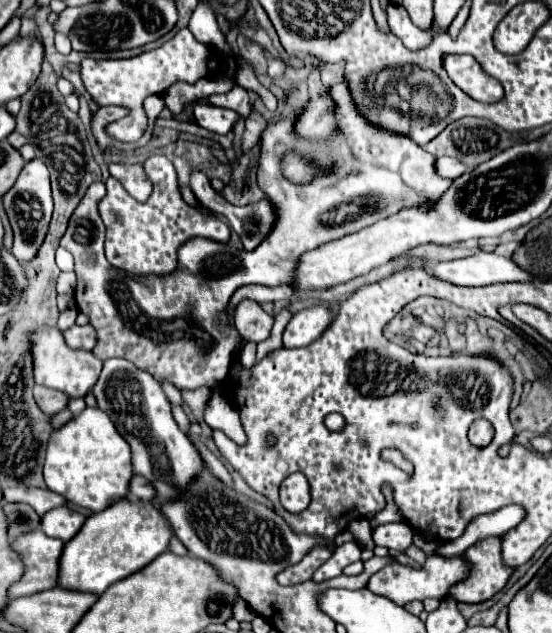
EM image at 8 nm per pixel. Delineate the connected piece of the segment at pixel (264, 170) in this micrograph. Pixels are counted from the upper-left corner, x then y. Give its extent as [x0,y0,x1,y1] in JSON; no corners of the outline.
[60,64,452,388]

